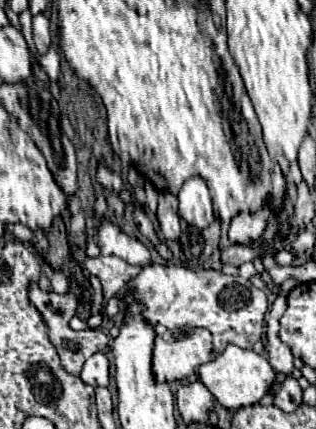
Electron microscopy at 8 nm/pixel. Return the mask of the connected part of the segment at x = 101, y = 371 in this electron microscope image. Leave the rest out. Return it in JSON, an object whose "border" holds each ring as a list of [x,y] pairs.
{"border":[[[103,353],[91,355],[81,371],[81,381],[91,387],[107,387],[109,385],[109,361]]]}

